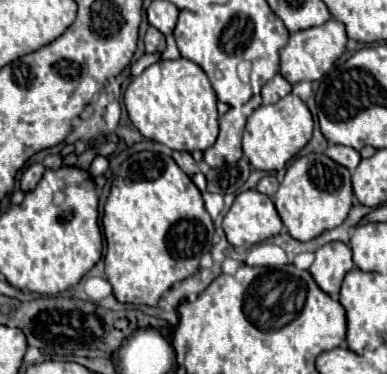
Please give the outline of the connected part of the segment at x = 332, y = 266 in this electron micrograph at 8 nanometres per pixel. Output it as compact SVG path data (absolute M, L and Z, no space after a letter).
M333 241L315 251L315 261L313 261L309 273L313 275L317 285L327 295L337 299L341 281L343 281L345 273L351 269L353 269L351 249L341 241Z

